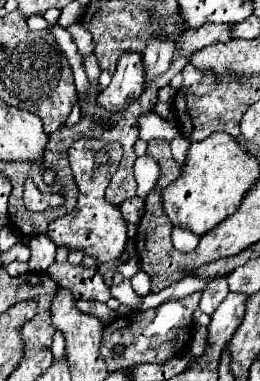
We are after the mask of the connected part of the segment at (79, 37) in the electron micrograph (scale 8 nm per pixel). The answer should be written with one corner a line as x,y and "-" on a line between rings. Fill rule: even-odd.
75,22
75,24
71,24
69,28
67,28
67,32
71,34
71,38
73,38
73,42
77,44
77,50
79,50
79,54
83,56
83,60
87,58
87,56
91,56
91,54
95,54
95,44
93,44
93,38
91,38
91,34
79,24
79,22

